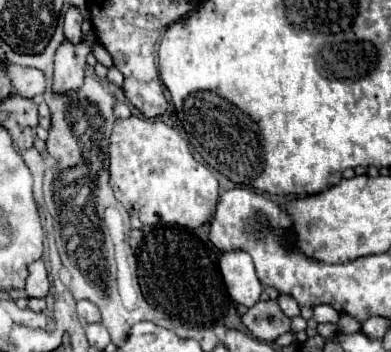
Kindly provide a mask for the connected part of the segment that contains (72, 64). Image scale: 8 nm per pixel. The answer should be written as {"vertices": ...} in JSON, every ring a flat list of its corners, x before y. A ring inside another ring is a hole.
{"vertices":[[93,29,86,35,86,41,81,43,70,43,64,39,64,43,56,51,56,61,54,61,54,85,52,85,52,89,56,93,74,91,82,85,86,57,91,52,92,43,98,42,98,37]]}

